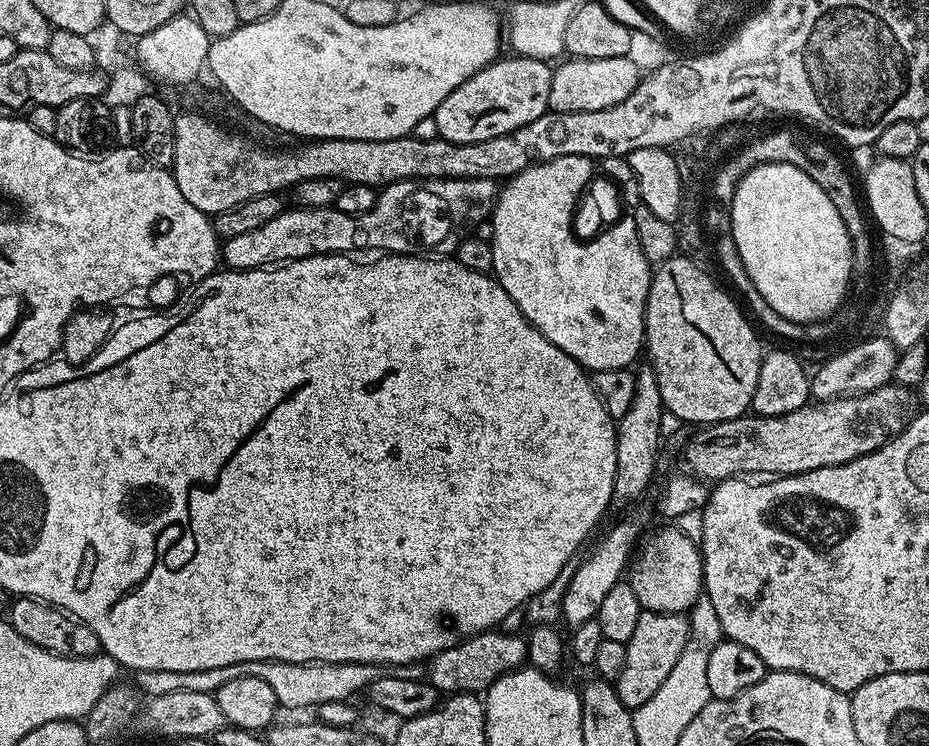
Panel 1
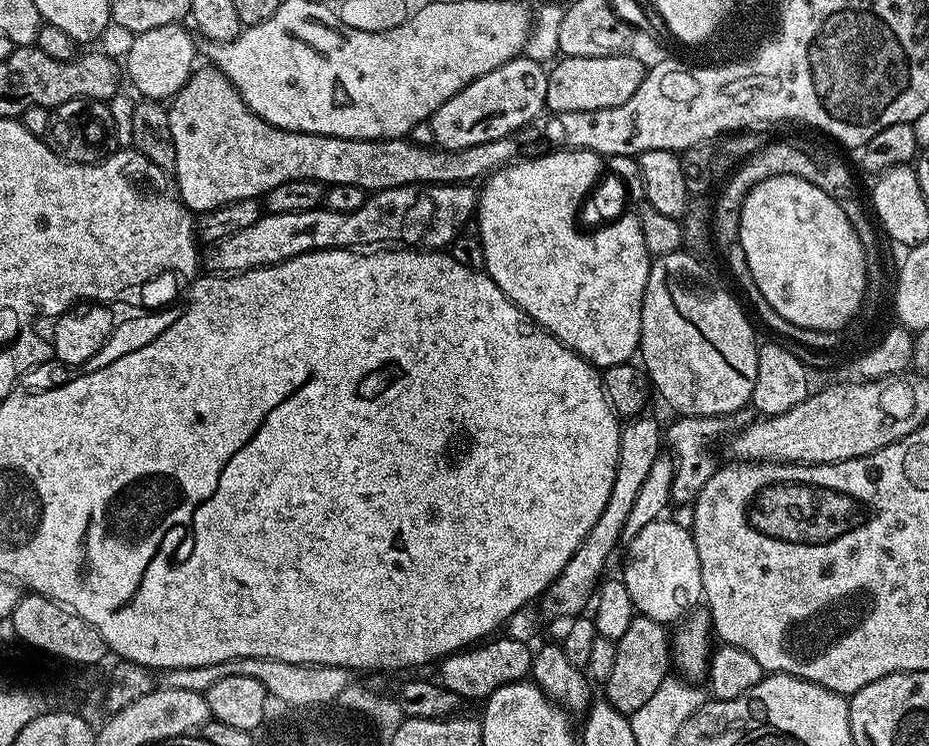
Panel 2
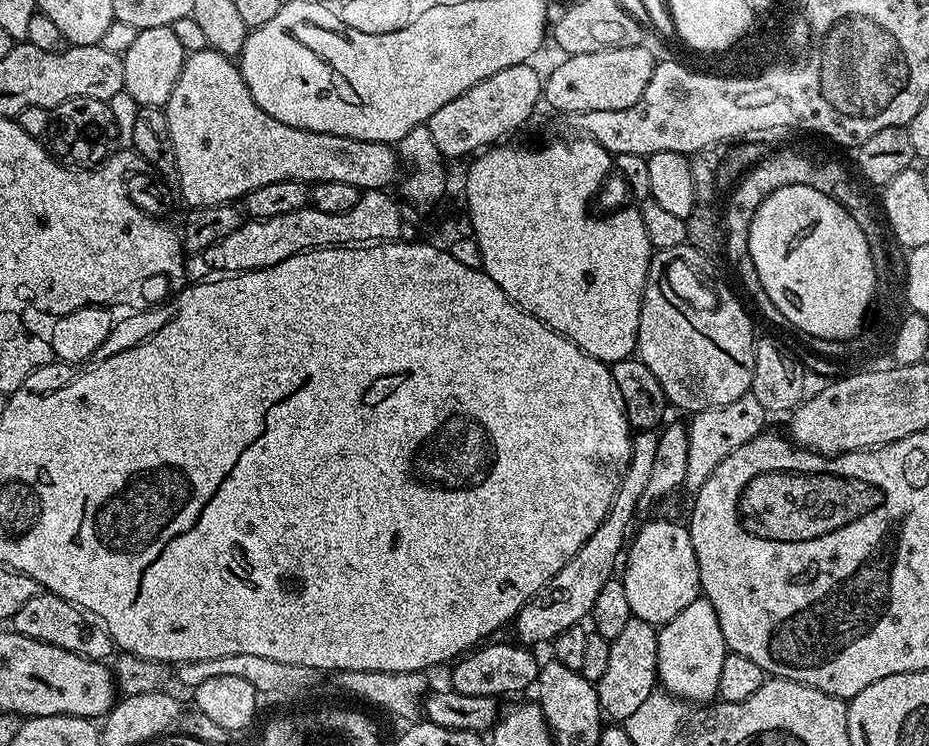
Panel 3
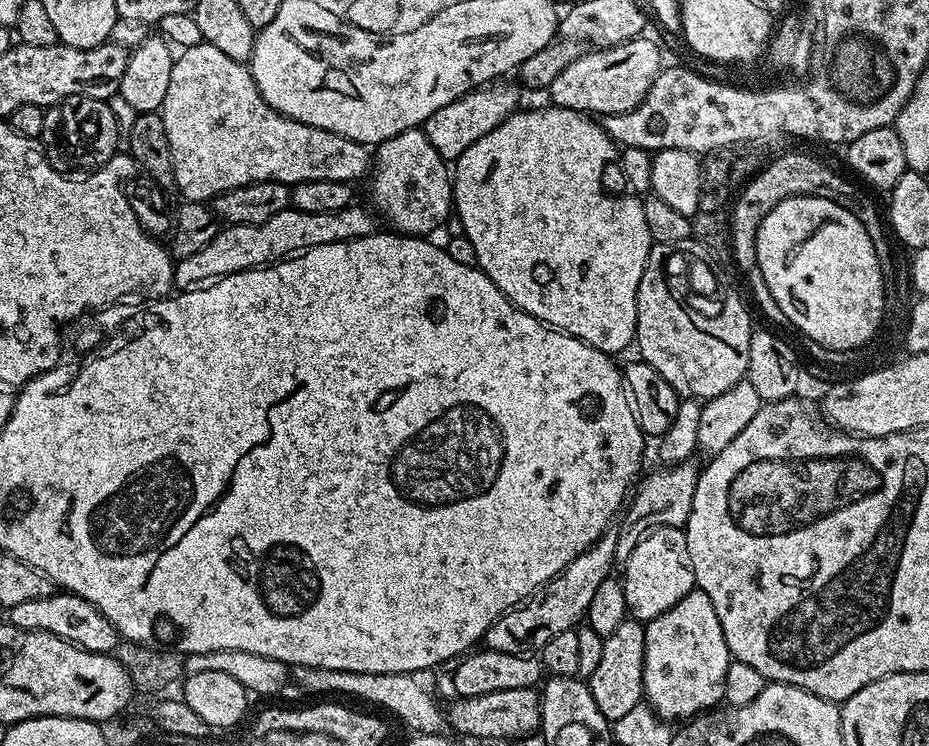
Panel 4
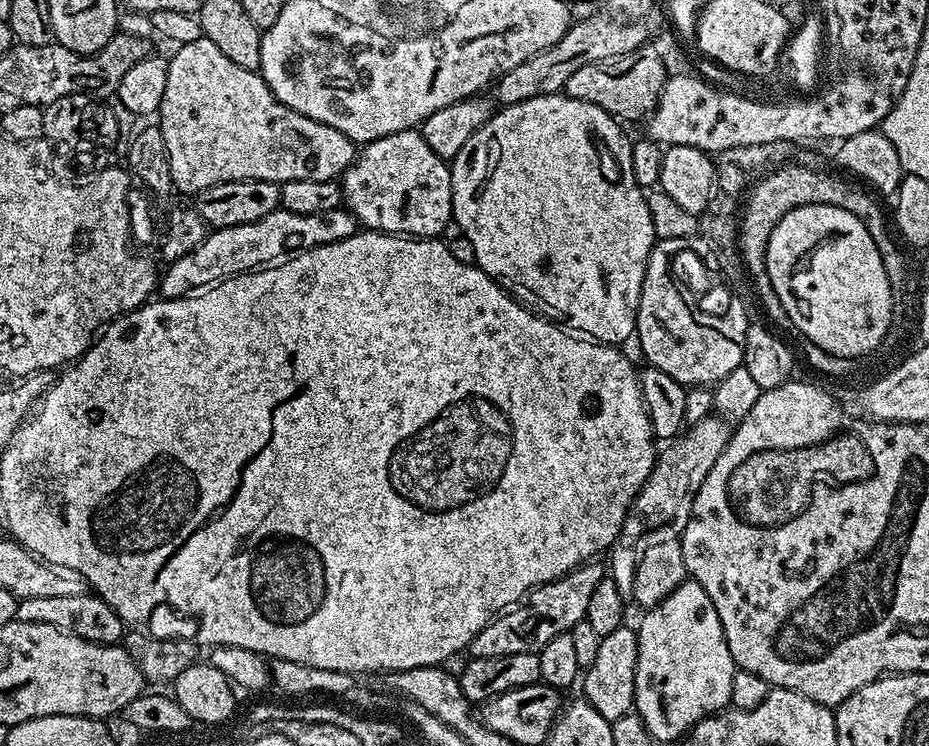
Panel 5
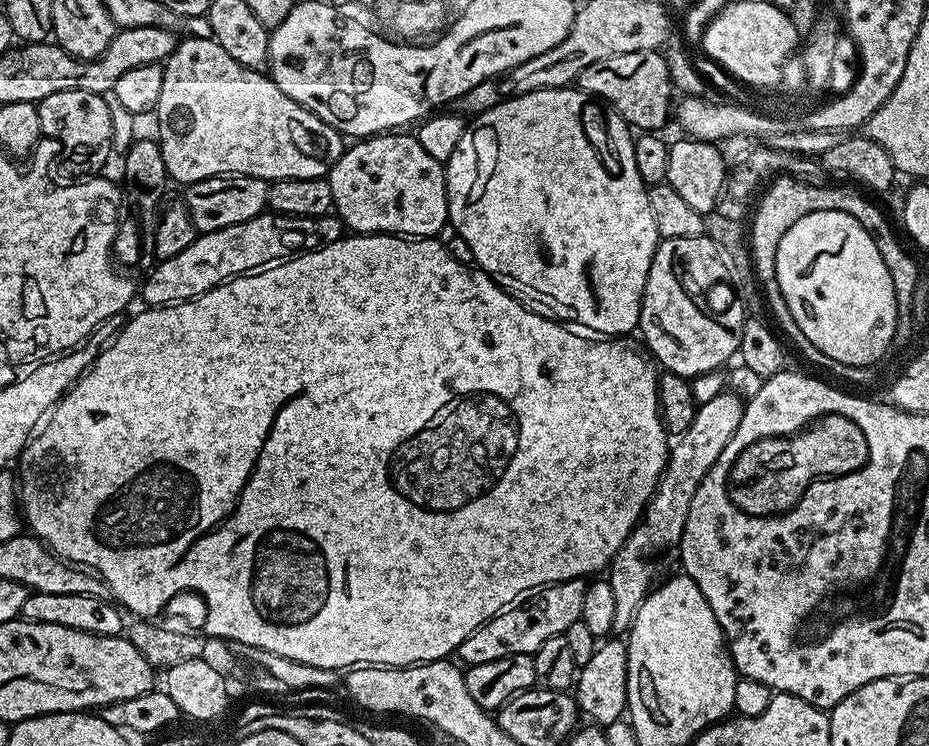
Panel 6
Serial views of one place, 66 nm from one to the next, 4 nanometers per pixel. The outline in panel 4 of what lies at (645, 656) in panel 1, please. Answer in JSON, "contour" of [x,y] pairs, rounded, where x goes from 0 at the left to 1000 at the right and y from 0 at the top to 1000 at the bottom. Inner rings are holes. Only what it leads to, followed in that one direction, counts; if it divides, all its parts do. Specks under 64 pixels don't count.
{"contour":[[[681,828],[674,830],[661,850],[650,854],[648,883],[639,903],[632,908],[631,916],[644,952],[648,952],[656,968],[671,962],[677,952],[682,952],[691,941],[693,932],[693,878],[695,877],[694,838]]]}

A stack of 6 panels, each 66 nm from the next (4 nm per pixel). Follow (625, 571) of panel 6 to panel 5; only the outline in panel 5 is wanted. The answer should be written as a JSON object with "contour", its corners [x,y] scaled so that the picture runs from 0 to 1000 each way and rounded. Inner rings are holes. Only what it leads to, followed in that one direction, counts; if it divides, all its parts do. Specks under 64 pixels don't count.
{"contour":[[[774,555],[758,558],[722,591],[716,599],[719,601],[716,606],[714,602],[707,610],[701,635],[682,668],[670,700],[670,710],[652,745],[652,767],[661,786],[665,786],[665,796],[673,802],[680,798],[686,749],[691,739],[689,724],[696,725],[702,718],[701,713],[714,714],[714,708],[736,709],[738,700],[745,693],[747,668],[756,646],[760,646],[760,635],[764,635],[769,619],[773,619],[773,609],[777,609],[777,603],[783,598],[785,583],[784,563]]]}

